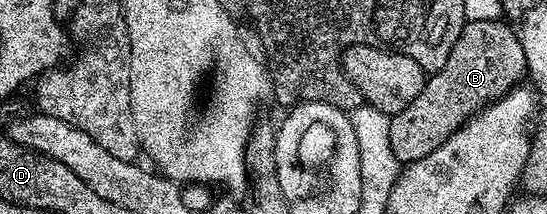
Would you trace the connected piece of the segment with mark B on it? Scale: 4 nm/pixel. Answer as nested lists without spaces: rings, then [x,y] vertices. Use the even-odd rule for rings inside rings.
[[[504,20],[465,21],[450,56],[446,56],[446,64],[425,81],[422,92],[414,96],[411,104],[391,115],[390,148],[394,148],[394,157],[401,164],[430,156],[469,118],[525,81],[528,65],[520,36],[507,24]]]

